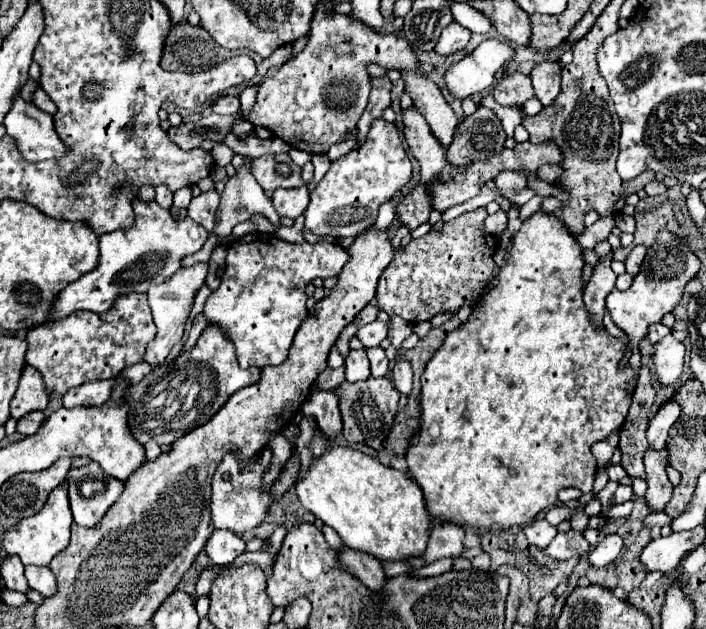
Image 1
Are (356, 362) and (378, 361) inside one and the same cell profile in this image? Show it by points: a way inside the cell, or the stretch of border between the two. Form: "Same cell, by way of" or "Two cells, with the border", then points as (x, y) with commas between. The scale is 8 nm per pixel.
Two cells, with the border (366, 349), (371, 366), (371, 375)

